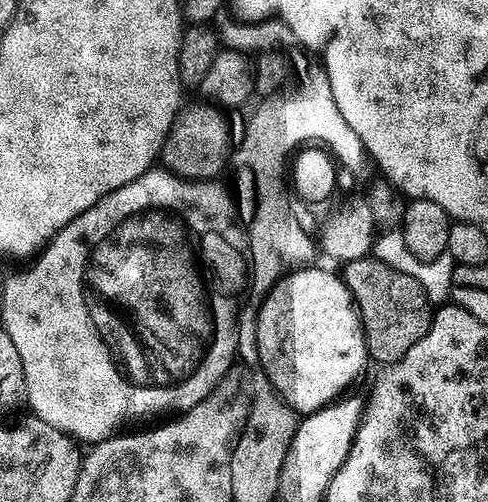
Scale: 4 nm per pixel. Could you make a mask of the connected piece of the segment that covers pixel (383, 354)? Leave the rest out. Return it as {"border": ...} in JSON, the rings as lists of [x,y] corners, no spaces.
{"border":[[[373,257],[351,259],[344,263],[343,281],[353,295],[353,304],[361,318],[368,357],[380,364],[388,364],[407,356],[407,351],[419,344],[423,336],[427,336],[433,323],[435,306],[415,276],[411,276],[400,265],[392,266]]]}

